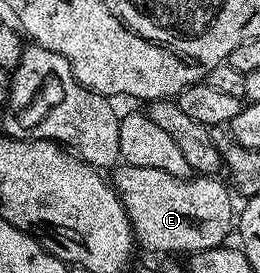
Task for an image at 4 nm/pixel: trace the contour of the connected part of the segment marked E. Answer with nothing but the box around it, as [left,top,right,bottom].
[111,164,234,254]

